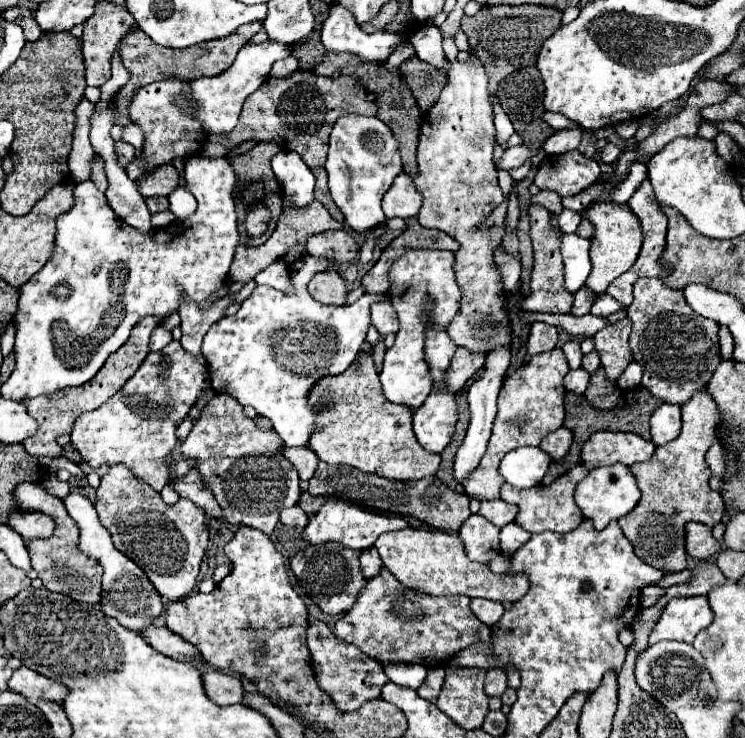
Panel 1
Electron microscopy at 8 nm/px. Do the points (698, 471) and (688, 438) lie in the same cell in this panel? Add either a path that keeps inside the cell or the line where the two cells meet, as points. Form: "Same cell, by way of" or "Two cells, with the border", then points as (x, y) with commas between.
Same cell, by way of (694, 469)

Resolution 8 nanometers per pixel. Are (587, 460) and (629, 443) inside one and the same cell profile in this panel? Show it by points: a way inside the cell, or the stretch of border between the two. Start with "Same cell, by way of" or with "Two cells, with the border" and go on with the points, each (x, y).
Same cell, by way of (610, 461)

